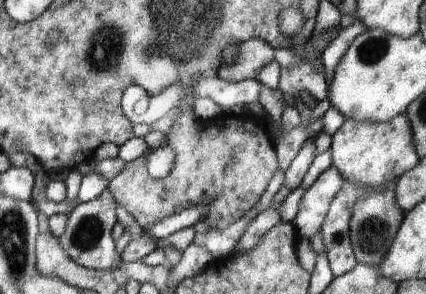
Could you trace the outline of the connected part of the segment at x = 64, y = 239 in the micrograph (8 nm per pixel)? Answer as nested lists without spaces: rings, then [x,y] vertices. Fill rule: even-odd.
[[[108,188],[108,191],[105,191],[98,199],[84,204],[80,203],[69,215],[70,225],[68,225],[66,233],[59,237],[66,253],[80,265],[90,269],[102,270],[120,267],[124,263],[124,259],[118,253],[117,238],[114,237],[115,228],[119,222],[118,208],[118,201],[111,188]]]

